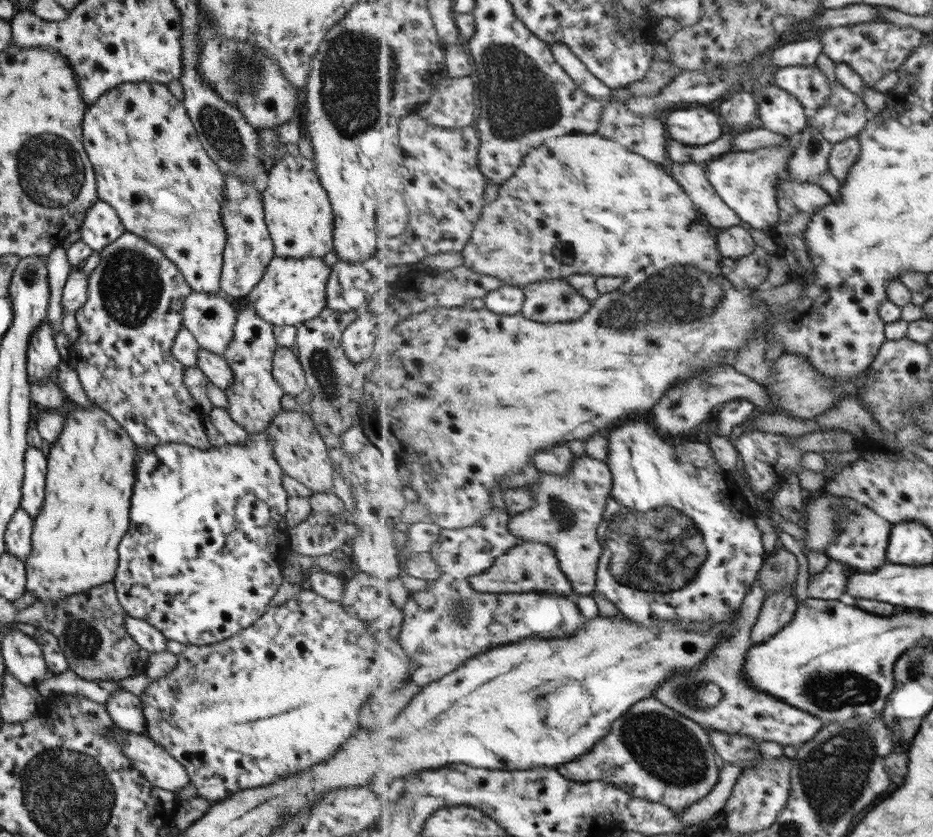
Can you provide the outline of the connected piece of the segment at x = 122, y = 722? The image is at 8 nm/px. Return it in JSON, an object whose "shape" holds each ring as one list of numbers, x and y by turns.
{"shape":[[115,691,105,702,107,716,113,724,127,732,144,734,147,722,137,695,125,691]]}

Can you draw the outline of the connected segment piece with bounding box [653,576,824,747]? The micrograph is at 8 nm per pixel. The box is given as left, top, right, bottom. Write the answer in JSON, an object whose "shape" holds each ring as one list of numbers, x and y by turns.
{"shape":[[759,576,754,587,743,601,736,622,727,629,725,637,714,648,708,659,697,668,687,672,678,672,660,686,653,697,663,704,676,709,691,720,696,720,707,729,725,731,731,734,743,733,761,741,775,741,781,745,800,746,813,740,824,727,818,716,797,708,795,705,779,700,750,684,746,680,746,656,755,645,753,628,763,608,767,592]]}

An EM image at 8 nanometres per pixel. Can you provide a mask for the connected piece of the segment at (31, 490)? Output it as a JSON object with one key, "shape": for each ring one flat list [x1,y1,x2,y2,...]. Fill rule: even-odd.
{"shape":[[27,447,23,457,23,477,19,508,22,508,32,519,37,516,43,504,44,481,46,476,45,451]]}

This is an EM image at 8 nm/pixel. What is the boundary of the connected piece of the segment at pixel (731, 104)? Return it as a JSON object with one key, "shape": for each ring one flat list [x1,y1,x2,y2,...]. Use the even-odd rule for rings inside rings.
{"shape":[[750,90,739,91,730,99,723,100,719,112,726,123,725,127,739,132,759,124,758,102,755,92]]}

